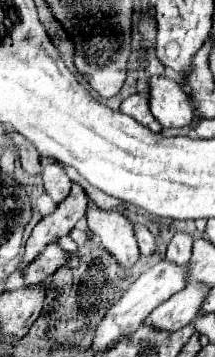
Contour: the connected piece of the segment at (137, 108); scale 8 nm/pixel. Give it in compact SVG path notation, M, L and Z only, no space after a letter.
M133 94L129 98L123 100L121 108L119 108L123 114L135 118L139 124L147 126L151 132L161 132L161 124L151 116L149 112L149 106L147 106L147 96L143 94Z

